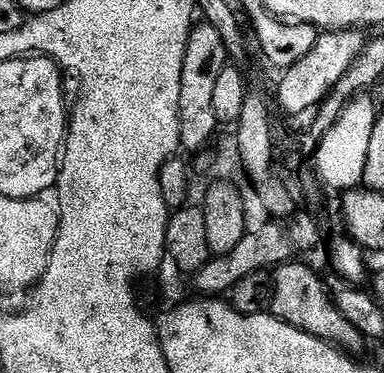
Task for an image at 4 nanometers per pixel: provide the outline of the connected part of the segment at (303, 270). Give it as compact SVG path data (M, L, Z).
M303 260L286 261L276 266L271 274L272 303L270 312L279 321L285 321L298 331L306 331L306 335L314 335L326 343L344 350L349 355L360 355L364 349L366 337L359 333L342 315L329 293L325 278L322 279Z

